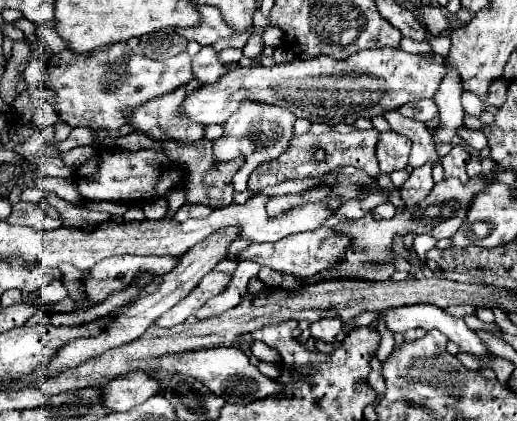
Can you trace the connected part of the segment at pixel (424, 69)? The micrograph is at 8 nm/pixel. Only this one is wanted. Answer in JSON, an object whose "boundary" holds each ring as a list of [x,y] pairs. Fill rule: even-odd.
{"boundary":[[[375,49],[367,55],[365,59],[351,55],[345,61],[321,57],[293,59],[291,63],[273,67],[237,67],[219,81],[187,93],[179,107],[179,115],[201,125],[223,125],[223,121],[227,121],[227,117],[239,109],[239,101],[251,99],[289,109],[299,119],[309,119],[311,123],[353,123],[359,117],[369,115],[371,119],[391,109],[399,109],[415,99],[433,97],[445,75],[445,59],[441,55],[413,55],[401,49]]]}

